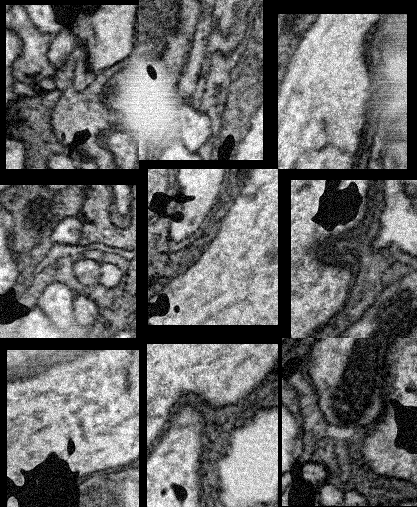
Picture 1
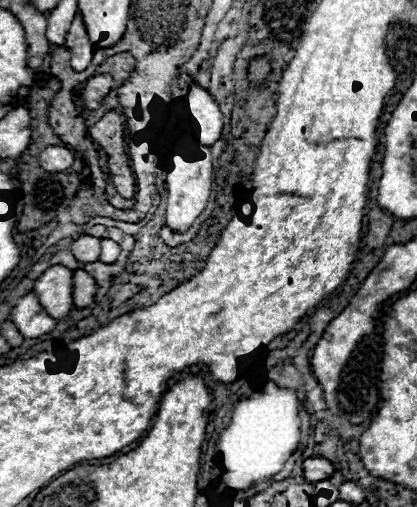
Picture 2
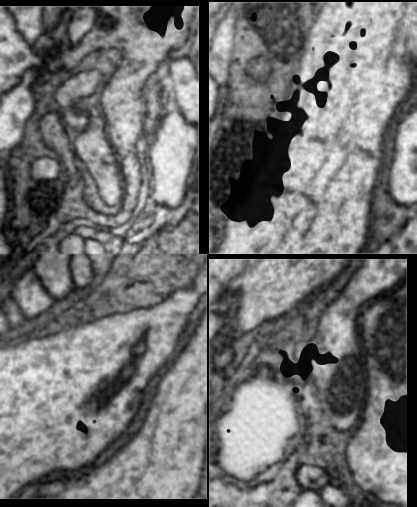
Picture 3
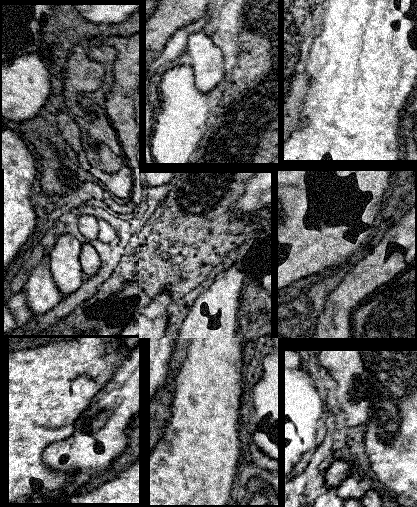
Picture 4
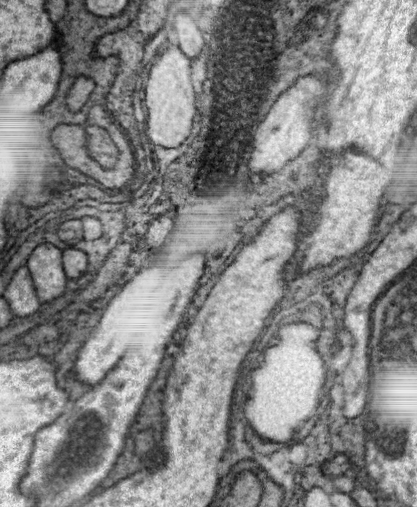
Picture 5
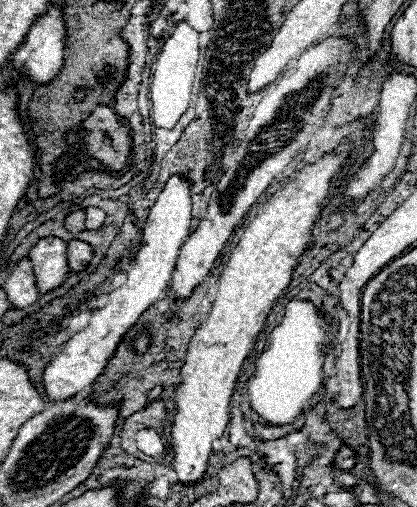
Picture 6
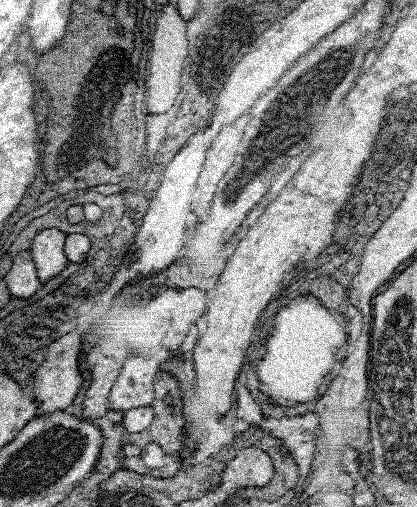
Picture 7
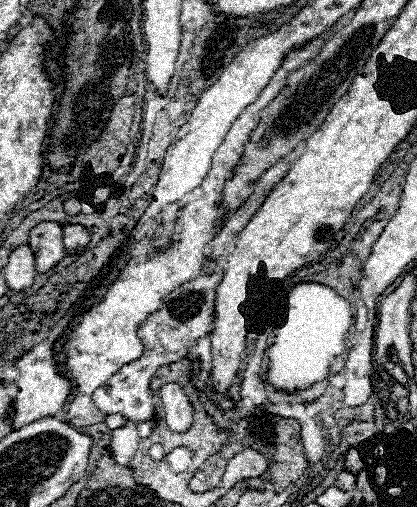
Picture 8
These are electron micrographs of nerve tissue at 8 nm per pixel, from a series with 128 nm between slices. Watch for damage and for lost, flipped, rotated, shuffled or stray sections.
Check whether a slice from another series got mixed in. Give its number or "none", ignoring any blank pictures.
none

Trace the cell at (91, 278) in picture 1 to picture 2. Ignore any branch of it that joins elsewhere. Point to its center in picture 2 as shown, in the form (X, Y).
(87, 249)

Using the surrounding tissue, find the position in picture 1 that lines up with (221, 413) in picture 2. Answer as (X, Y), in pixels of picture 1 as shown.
(228, 420)

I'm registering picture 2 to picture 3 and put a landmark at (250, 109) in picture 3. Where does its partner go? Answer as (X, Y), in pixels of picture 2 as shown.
(249, 112)

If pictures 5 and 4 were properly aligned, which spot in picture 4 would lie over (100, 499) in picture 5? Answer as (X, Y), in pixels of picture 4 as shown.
(108, 490)

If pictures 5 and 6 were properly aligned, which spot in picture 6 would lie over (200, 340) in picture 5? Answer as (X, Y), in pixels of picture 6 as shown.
(203, 339)

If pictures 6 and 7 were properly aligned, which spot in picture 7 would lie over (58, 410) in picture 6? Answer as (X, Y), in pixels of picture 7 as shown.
(63, 411)

